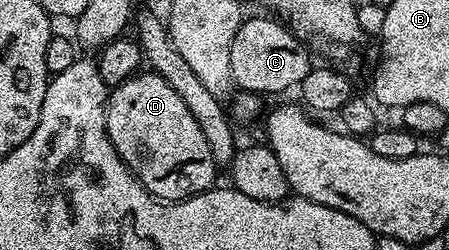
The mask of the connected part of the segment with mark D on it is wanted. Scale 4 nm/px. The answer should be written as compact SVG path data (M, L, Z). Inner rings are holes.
M139 73L113 88L106 100L106 132L130 172L156 199L191 199L215 186L212 149L200 133L196 117L188 113L188 105L180 101L164 77Z

